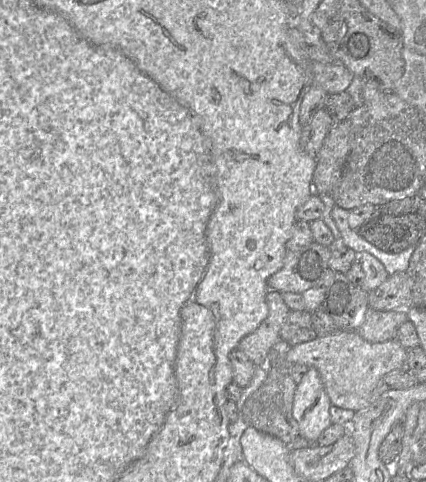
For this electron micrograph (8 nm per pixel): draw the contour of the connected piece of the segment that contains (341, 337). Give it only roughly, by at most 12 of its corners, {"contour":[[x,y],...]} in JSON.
{"contour":[[337,330],[292,346],[331,404],[357,412],[387,373],[405,369],[394,339]]}

